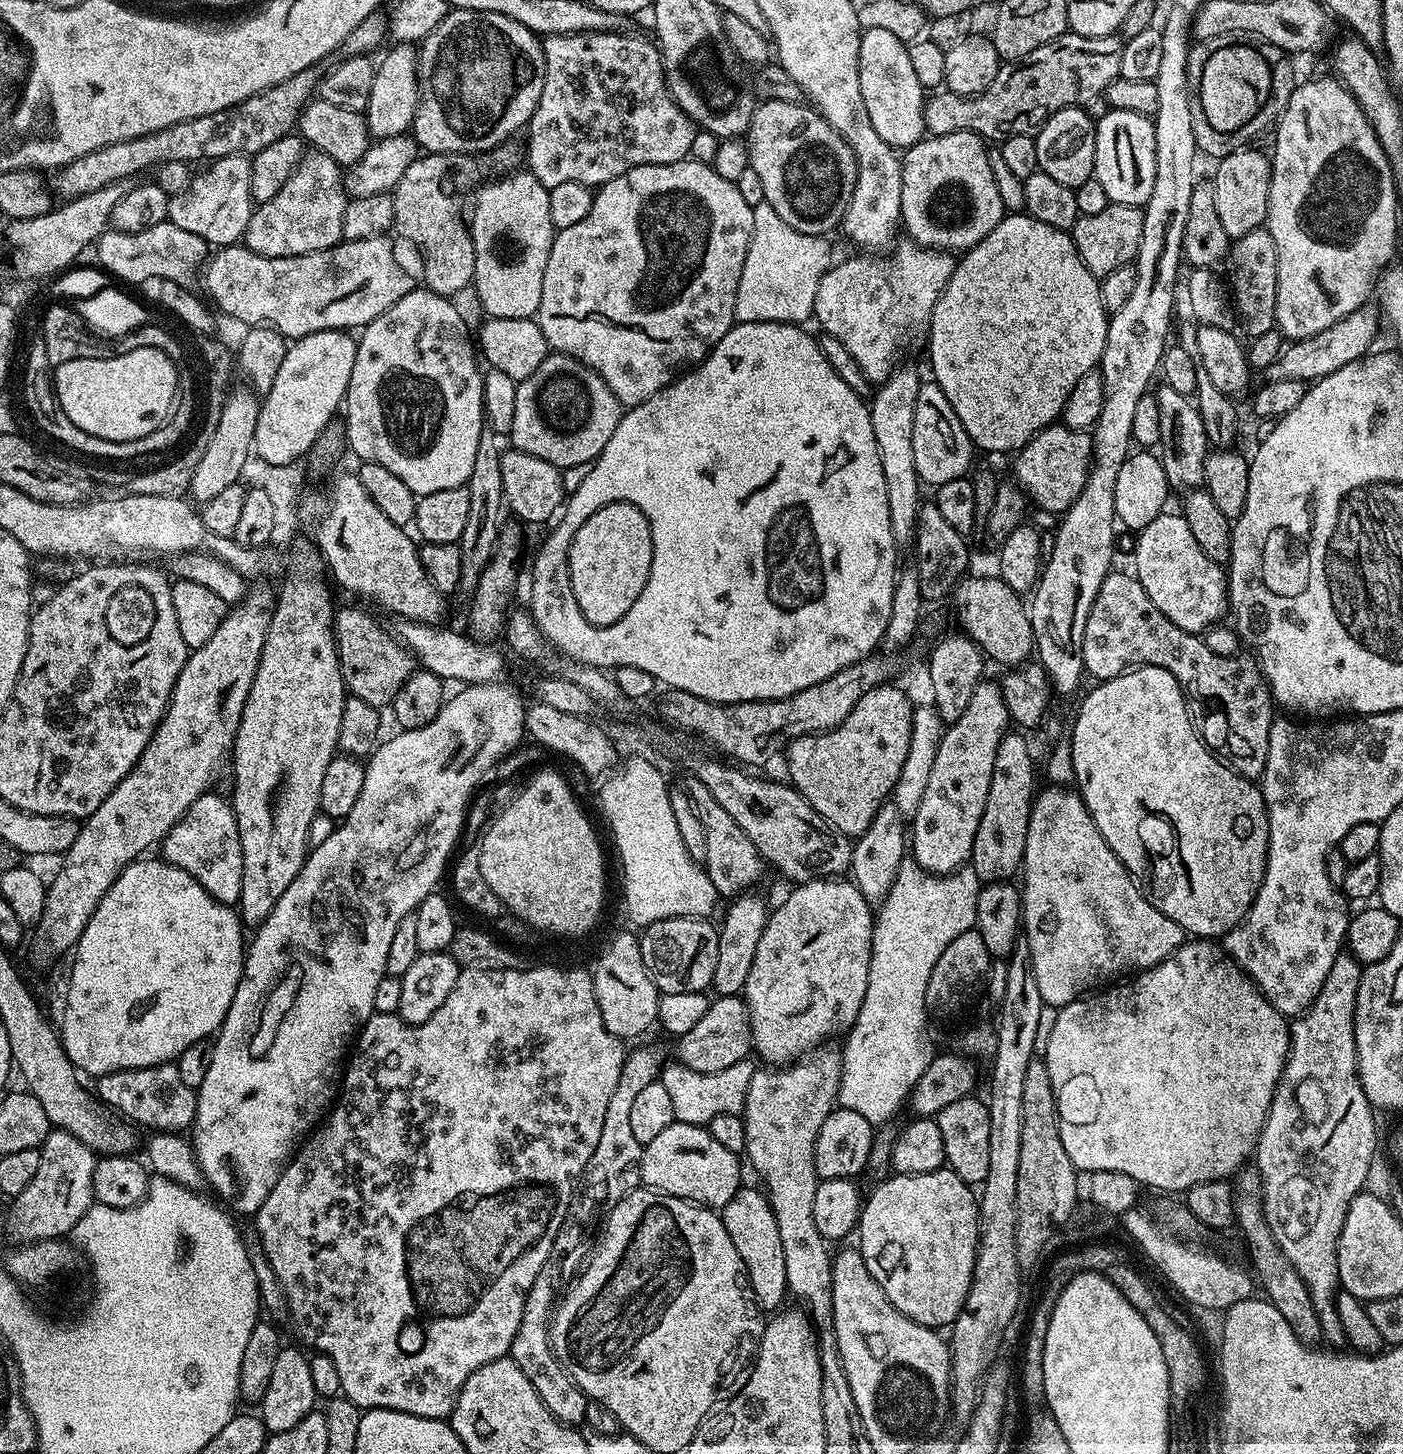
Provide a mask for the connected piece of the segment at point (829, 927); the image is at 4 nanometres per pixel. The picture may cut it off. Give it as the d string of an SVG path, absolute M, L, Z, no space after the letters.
M821 878L797 884L800 885L777 908L775 905L771 909L742 993L748 1008L748 1025L752 1027L752 1047L768 1066L799 1060L813 1048L821 1047L827 1036L843 1037L858 1018L858 1010L862 1010L870 974L873 905L848 878Z

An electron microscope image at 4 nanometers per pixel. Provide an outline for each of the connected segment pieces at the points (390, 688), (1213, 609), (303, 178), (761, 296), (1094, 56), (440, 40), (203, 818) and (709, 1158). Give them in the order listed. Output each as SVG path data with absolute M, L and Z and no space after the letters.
M344 608L335 613L336 653L345 689L355 699L366 702L372 708L384 710L412 677L414 657L387 627L383 628L374 617L360 608Z
M1172 510L1160 513L1136 539L1136 580L1146 590L1150 602L1187 632L1203 634L1213 624L1221 623L1229 611L1228 577L1221 565L1215 564L1202 552L1197 539L1187 526L1186 518Z
M305 151L296 169L286 178L282 190L253 211L243 243L263 256L297 256L310 254L323 248L333 248L342 240L342 214L346 193L342 181L342 168L326 154Z
M763 203L752 209L754 226L750 246L746 250L746 262L742 266L742 278L738 282L738 294L734 302L734 314L739 323L778 322L803 325L814 316L814 298L818 294L818 282L828 273L834 257L824 236L811 236L786 226L774 206Z
M1071 30L1064 33L1064 35L1054 38L1050 42L1046 42L1046 46L1038 46L1038 50L1034 50L1029 56L1025 56L1019 62L1005 63L994 78L994 82L990 82L990 86L984 92L979 92L976 96L959 96L947 90L936 90L925 99L924 102L924 126L925 129L933 136L941 136L942 134L954 134L955 132L973 132L978 134L981 138L988 142L999 142L1005 136L1017 136L1023 132L1031 133L1033 130L1039 129L1040 125L1053 116L1060 108L1071 108L1073 106L1087 105L1087 100L1092 100L1096 95L1103 93L1109 86L1112 80L1117 79L1120 75L1120 59L1122 58L1122 50L1124 49L1121 37L1113 34L1110 36L1099 36L1098 38L1086 38L1080 36L1078 33Z
M457 8L449 11L438 26L434 26L431 34L423 40L418 48L418 67L416 69L416 81L420 96L416 100L416 116L412 120L410 135L417 145L425 153L429 152L467 152L479 154L489 152L499 144L505 143L516 131L523 129L532 119L534 110L538 106L538 98L542 98L542 86L544 85L544 45L541 37L536 33L526 30L522 22L514 22L514 18L505 18L503 14L490 14L489 12L475 12L474 10L462 10Z
M209 790L197 798L194 806L166 833L162 856L169 864L186 870L218 902L236 906L242 894L242 842L231 803L214 793Z
M673 1122L662 1130L662 1134L658 1134L658 1138L654 1138L654 1142L644 1145L638 1176L644 1179L641 1181L645 1188L720 1210L742 1186L740 1160L737 1153L719 1144L709 1134L707 1127Z

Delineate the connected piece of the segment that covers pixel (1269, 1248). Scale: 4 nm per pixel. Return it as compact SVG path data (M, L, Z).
M1245 1166L1234 1177L1234 1214L1235 1227L1240 1228L1244 1235L1244 1244L1248 1247L1248 1260L1252 1263L1251 1271L1257 1285L1264 1287L1267 1303L1272 1305L1272 1311L1280 1317L1286 1318L1290 1330L1294 1330L1294 1338L1303 1344L1316 1346L1324 1340L1322 1322L1318 1322L1318 1314L1314 1314L1314 1302L1310 1302L1310 1294L1298 1278L1298 1270L1290 1266L1290 1258L1282 1254L1270 1226L1266 1222L1264 1213L1264 1187L1260 1181L1260 1174L1255 1167Z

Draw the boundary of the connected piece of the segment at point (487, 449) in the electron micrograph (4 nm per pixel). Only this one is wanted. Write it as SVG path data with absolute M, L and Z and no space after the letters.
M484 427L479 435L478 449L474 456L473 469L470 472L465 488L469 495L469 513L466 529L458 541L460 549L460 576L457 591L465 596L471 595L477 586L482 570L488 565L495 548L497 534L500 529L500 510L503 511L504 491L502 490L501 454L507 451L510 444L509 435L498 434L489 427Z

